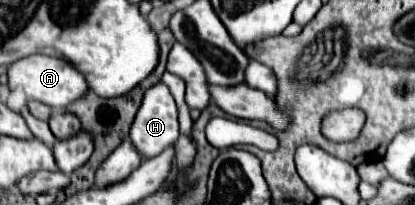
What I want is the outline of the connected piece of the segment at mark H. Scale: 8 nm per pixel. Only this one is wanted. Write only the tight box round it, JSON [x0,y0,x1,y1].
[131,82,179,158]

